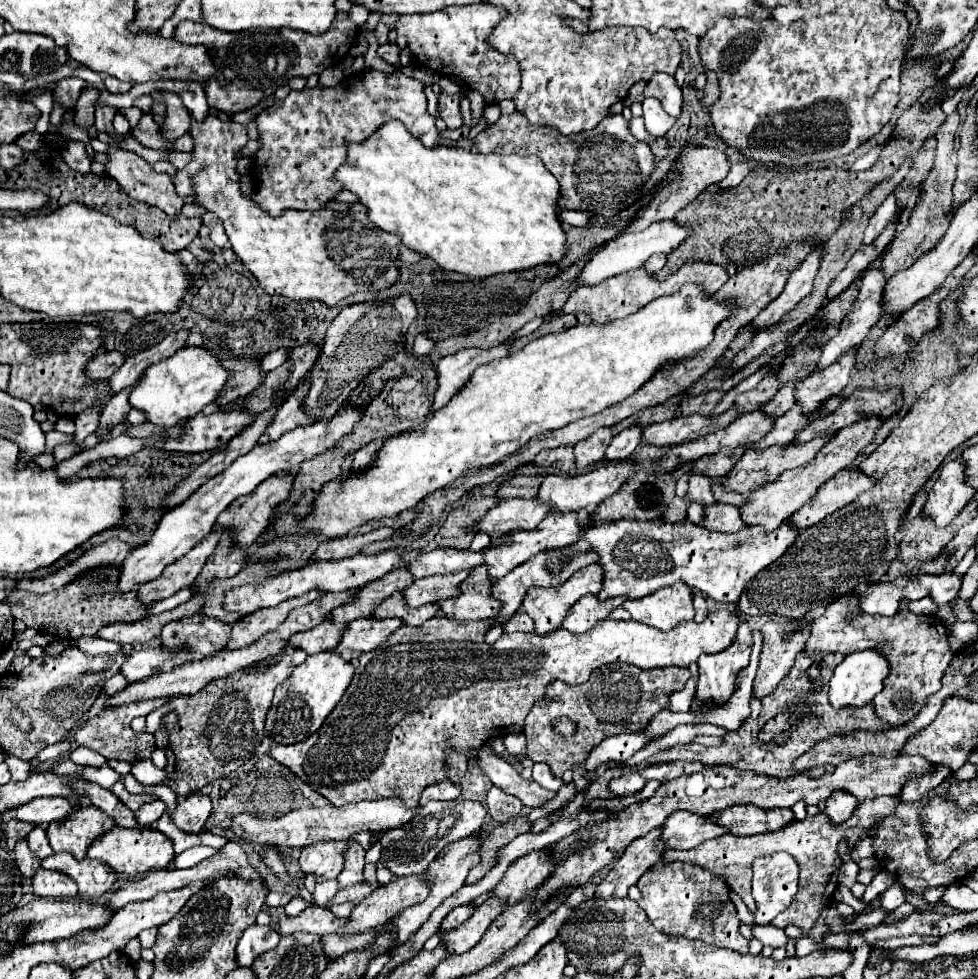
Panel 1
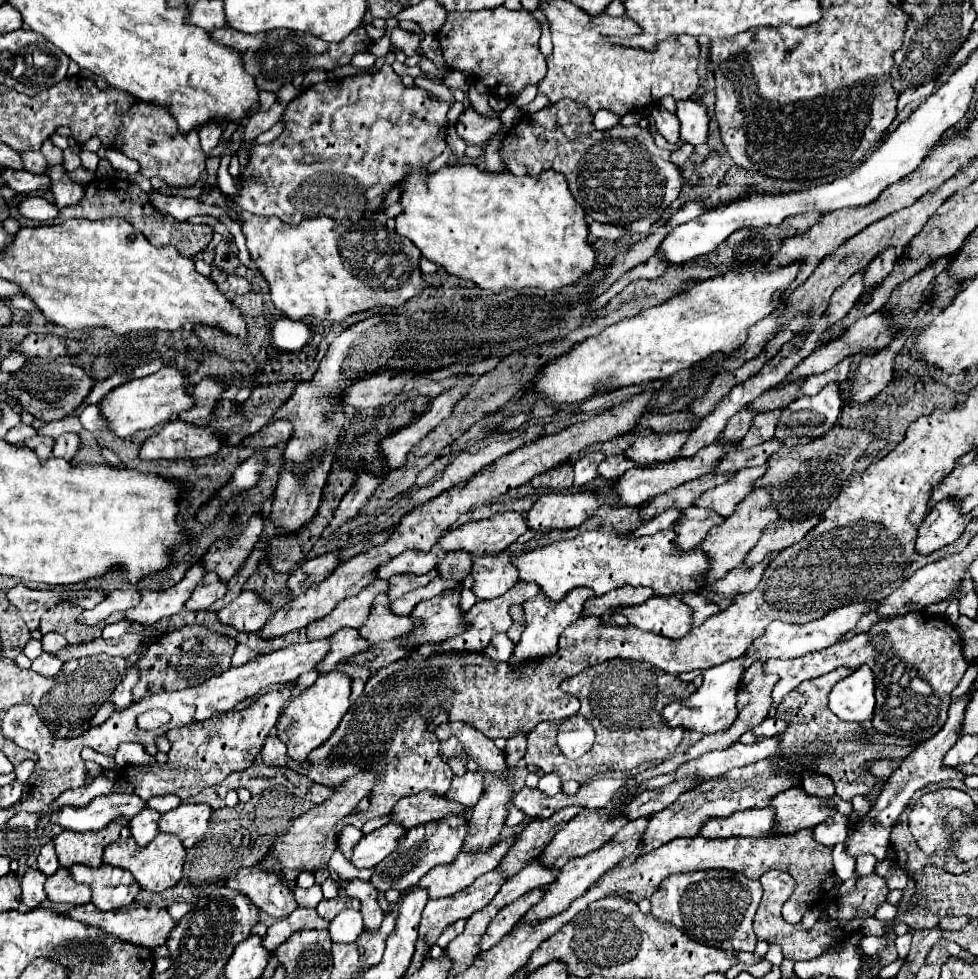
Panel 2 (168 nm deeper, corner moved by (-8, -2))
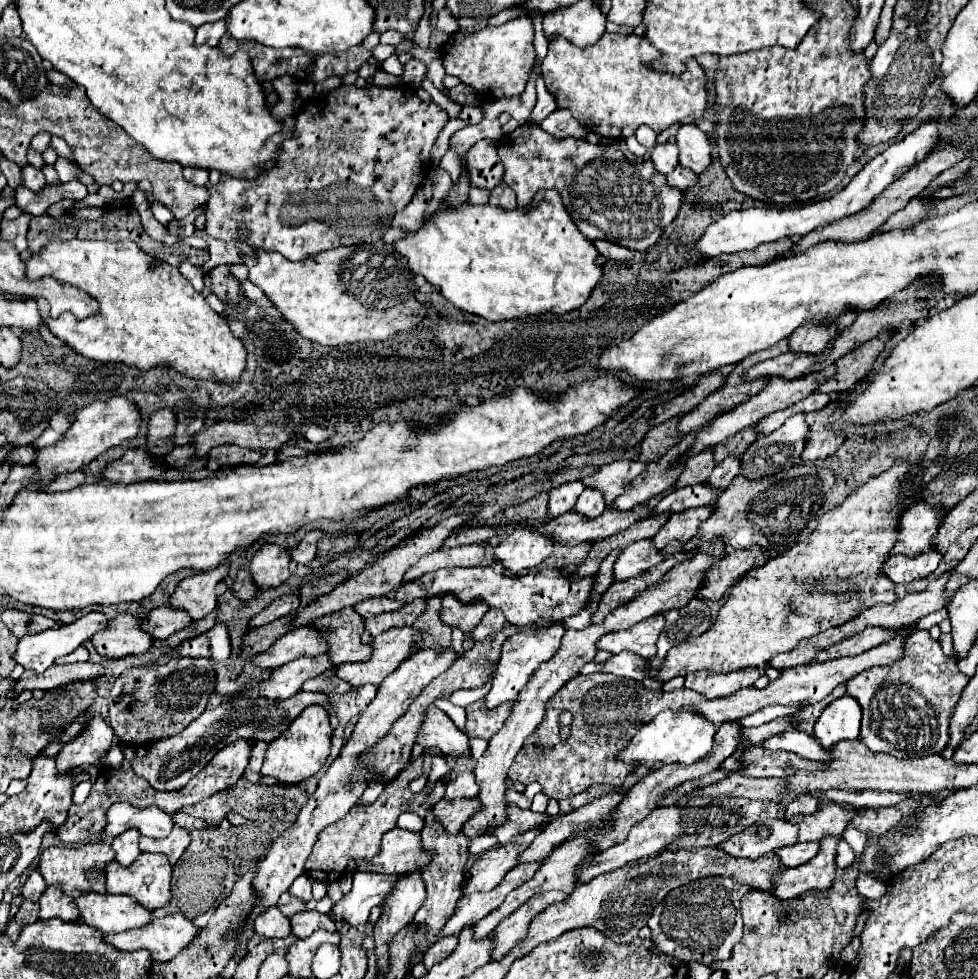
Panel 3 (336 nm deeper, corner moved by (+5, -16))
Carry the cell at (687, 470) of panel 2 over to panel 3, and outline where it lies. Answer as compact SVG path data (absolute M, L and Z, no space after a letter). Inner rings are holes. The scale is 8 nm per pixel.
M673 484L669 490L665 490L663 494L659 496L653 496L649 502L645 504L637 504L635 508L631 510L617 510L613 508L611 504L597 516L597 518L585 518L583 514L575 512L575 510L569 510L565 512L563 516L551 520L549 524L545 524L543 528L539 528L539 532L551 536L553 540L559 540L559 542L585 542L585 540L601 540L601 538L607 538L607 536L613 536L613 534L619 534L621 530L625 530L627 526L631 526L633 522L637 520L643 520L647 518L657 502L669 494L669 492L675 492L677 486Z

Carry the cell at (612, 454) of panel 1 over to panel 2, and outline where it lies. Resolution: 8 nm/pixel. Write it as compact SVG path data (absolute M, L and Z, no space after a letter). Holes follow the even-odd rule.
M606 456L604 462L598 466L598 474L606 480L616 480L630 468L634 468L634 464L624 456Z

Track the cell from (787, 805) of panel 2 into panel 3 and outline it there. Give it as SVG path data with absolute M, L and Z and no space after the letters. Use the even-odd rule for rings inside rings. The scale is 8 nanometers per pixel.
M821 804L821 810L807 814L807 816L793 816L789 822L799 828L797 842L809 842L809 840L821 840L825 836L841 836L841 832L847 828L849 820L855 814L855 808L843 806L843 804Z

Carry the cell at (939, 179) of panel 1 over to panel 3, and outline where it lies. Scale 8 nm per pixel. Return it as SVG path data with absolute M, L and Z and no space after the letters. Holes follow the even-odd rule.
M893 330L883 332L875 338L859 344L857 348L853 348L845 356L841 356L835 362L837 364L837 374L831 380L827 380L825 384L821 384L821 388L817 388L817 390L825 392L825 394L841 392L841 390L849 390L853 384L863 380L869 374L875 358L883 352L885 344L891 340L891 336L893 336Z

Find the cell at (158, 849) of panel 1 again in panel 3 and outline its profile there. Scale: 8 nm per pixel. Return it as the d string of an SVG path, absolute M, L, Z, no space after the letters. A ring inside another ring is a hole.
M139 854L139 858L129 868L123 868L117 860L111 860L105 866L105 876L107 876L107 892L129 894L147 910L161 908L171 900L171 888L169 888L171 864L161 854Z

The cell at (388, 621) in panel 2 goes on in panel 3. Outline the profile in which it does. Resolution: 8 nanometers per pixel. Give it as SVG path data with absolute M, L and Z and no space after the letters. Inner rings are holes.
M345 608L341 612L333 612L329 616L323 616L321 620L315 620L313 624L321 630L325 640L329 642L329 660L335 666L345 664L345 662L361 662L373 654L373 644L361 642L361 634L365 630L365 618L361 614L357 614L355 608Z

